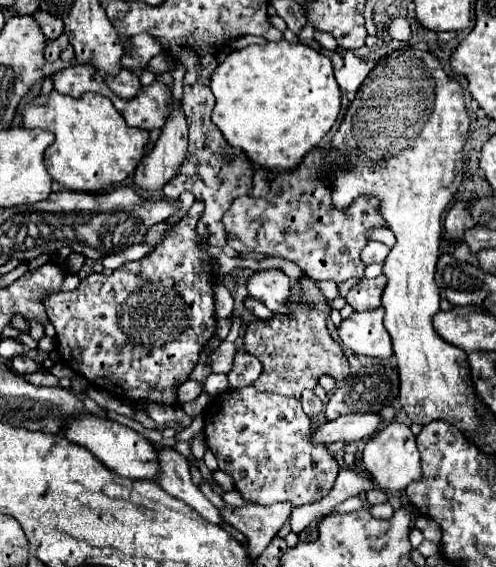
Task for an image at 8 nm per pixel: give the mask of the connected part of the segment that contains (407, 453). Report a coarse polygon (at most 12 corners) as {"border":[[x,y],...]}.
{"border":[[388,423],[366,441],[362,463],[382,491],[420,479],[408,425]]}

